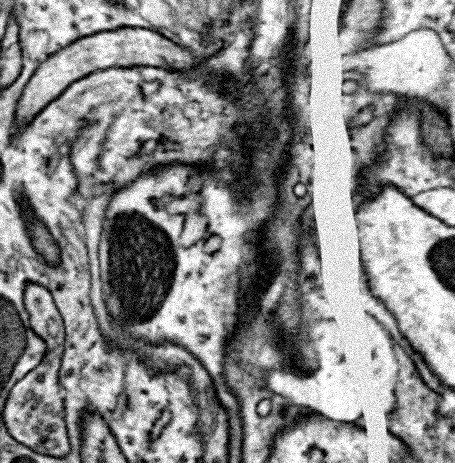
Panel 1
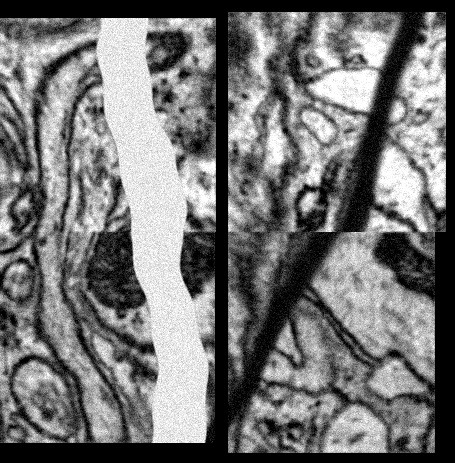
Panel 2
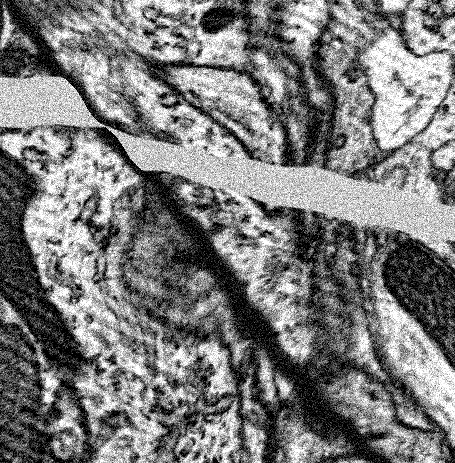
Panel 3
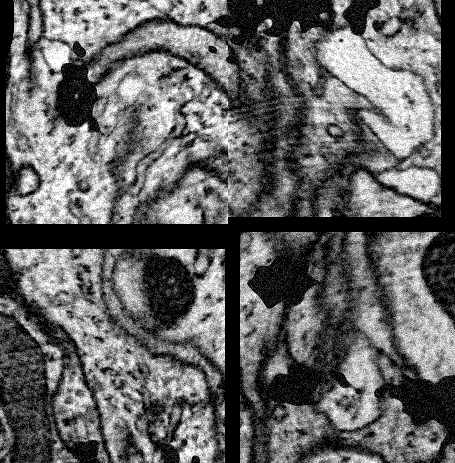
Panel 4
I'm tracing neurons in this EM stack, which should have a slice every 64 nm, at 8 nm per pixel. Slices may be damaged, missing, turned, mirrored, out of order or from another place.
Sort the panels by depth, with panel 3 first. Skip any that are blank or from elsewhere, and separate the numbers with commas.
3, 4, 1, 2

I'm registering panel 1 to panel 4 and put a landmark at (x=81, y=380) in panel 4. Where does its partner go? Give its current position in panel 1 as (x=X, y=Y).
(x=53, y=372)

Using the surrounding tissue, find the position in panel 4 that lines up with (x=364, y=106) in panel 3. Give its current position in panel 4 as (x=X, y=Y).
(x=353, y=107)

